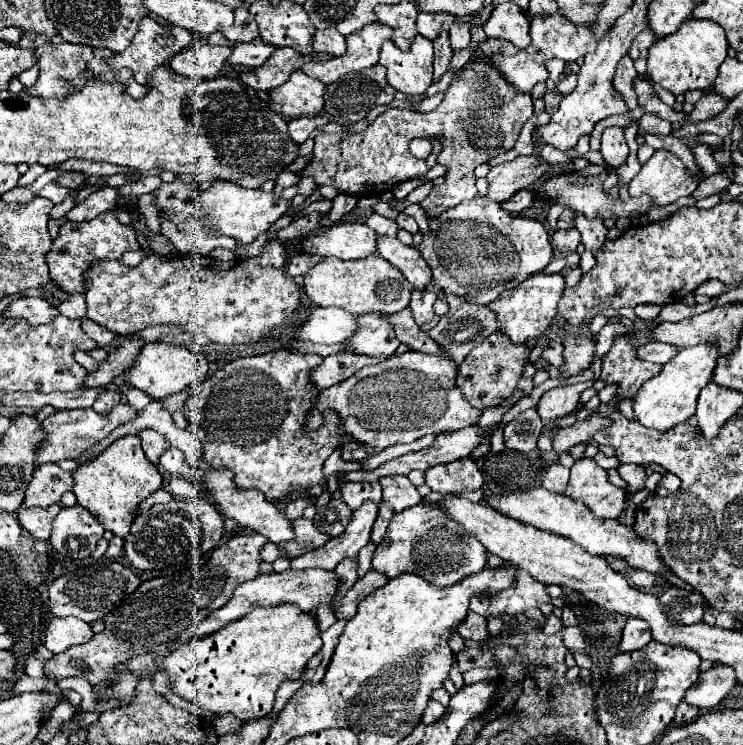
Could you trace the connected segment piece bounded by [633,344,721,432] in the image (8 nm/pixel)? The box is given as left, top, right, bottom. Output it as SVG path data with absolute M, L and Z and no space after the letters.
M697 344L691 348L683 348L675 358L671 358L655 378L647 380L641 386L639 394L633 398L633 412L639 424L665 432L675 424L689 420L695 414L699 392L713 378L713 370L717 366L719 356L721 354L715 344Z

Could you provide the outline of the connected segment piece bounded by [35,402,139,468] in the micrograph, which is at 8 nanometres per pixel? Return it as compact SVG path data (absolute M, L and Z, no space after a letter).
M129 402L117 404L107 414L97 414L93 408L79 408L79 410L61 410L61 412L55 412L51 416L47 416L41 422L43 440L39 442L37 452L35 452L35 468L41 466L41 464L45 464L45 462L65 460L69 456L73 456L73 460L79 458L83 452L87 452L97 442L101 442L103 438L107 438L111 434L111 430L115 430L117 426L121 426L125 422L135 420L135 416L139 416L139 410L133 408Z

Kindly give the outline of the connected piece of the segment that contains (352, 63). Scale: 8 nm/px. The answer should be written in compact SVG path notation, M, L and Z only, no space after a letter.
M369 24L367 28L351 34L347 38L347 52L329 62L307 62L303 64L303 72L311 78L317 78L325 84L339 80L347 72L359 72L371 68L379 62L381 44L393 36L391 28L385 24Z

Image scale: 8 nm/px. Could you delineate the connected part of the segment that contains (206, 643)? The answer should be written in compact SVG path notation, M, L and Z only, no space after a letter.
M295 604L255 608L245 618L203 638L191 640L163 666L175 694L199 704L205 710L235 714L249 722L271 712L275 694L285 680L299 680L307 662L321 650L317 616L301 612Z

